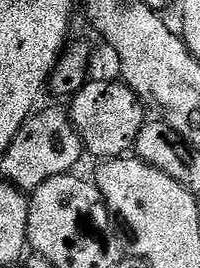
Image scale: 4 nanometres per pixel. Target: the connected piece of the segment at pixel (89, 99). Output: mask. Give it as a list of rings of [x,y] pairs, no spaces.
[[[105,80],[88,81],[70,100],[69,114],[75,128],[83,138],[86,154],[96,155],[99,161],[122,159],[134,148],[141,129],[145,126],[145,104],[135,90],[122,81],[106,83]]]

